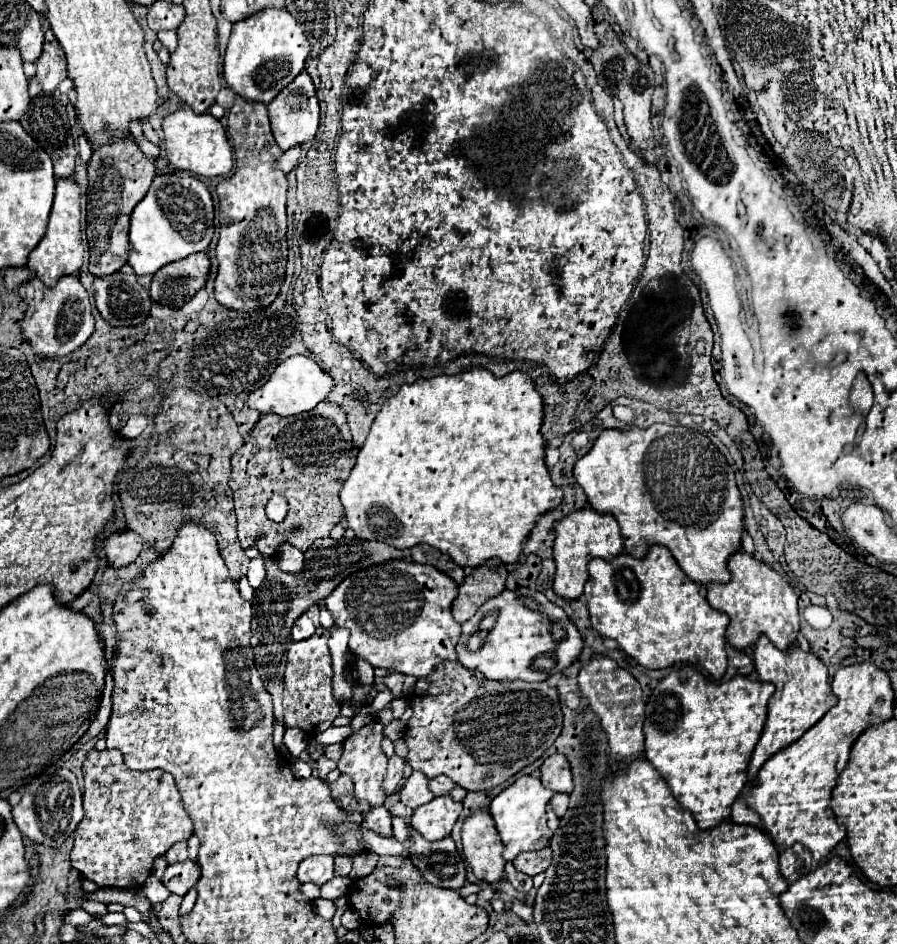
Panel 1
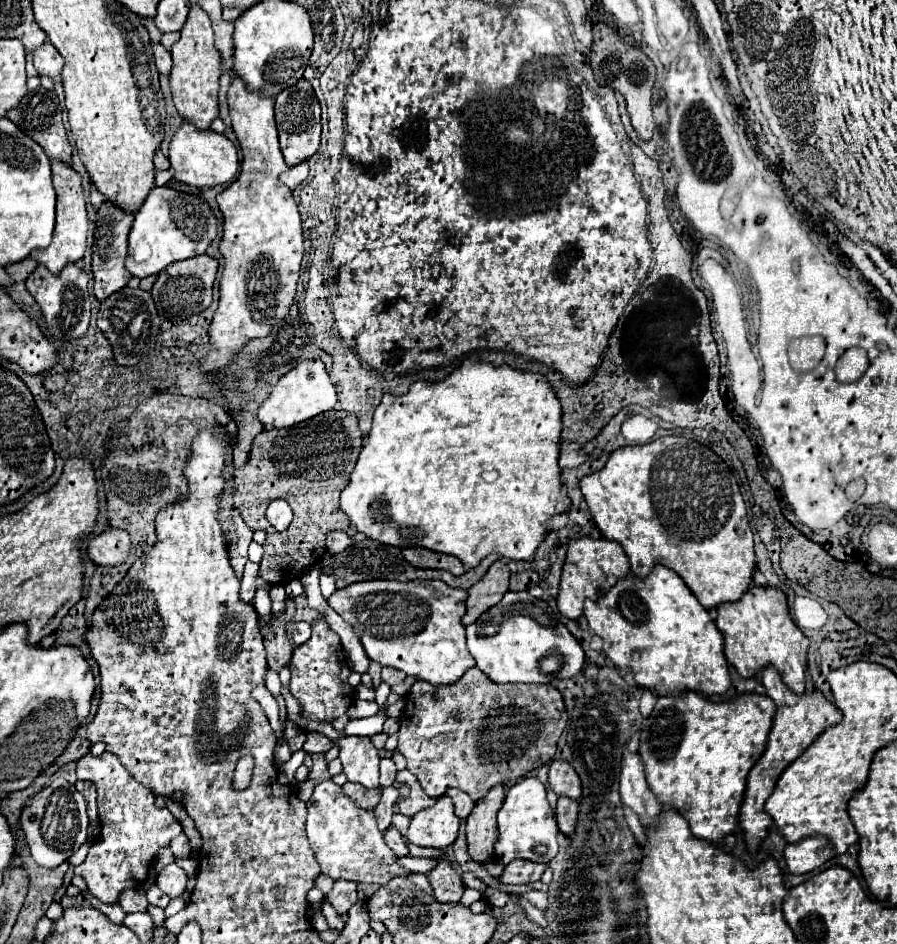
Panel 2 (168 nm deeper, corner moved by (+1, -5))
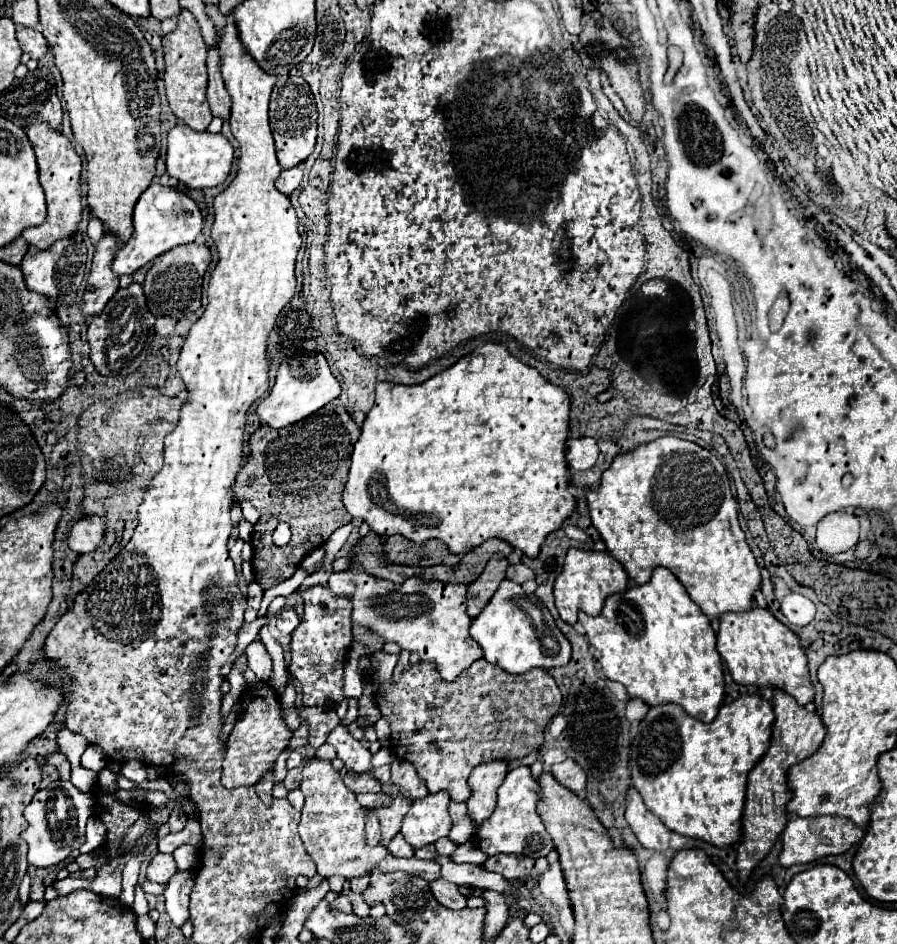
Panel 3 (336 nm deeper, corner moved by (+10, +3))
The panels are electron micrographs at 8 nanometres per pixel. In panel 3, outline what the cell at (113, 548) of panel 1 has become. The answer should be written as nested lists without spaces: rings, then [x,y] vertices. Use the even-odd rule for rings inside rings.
[[[86,515],[78,523],[74,523],[70,535],[68,535],[68,547],[76,553],[92,553],[106,529],[106,521],[96,515]]]

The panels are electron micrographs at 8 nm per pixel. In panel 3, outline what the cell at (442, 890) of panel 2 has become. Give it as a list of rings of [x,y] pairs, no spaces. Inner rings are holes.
[[[436,879],[430,883],[430,889],[440,905],[444,905],[448,909],[464,909],[466,907],[466,897],[458,891],[458,887],[454,883]]]

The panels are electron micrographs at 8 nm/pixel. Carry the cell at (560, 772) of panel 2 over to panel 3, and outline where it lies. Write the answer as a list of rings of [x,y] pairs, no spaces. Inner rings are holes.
[[[566,759],[562,763],[552,765],[550,771],[552,771],[552,775],[556,777],[558,783],[562,783],[568,789],[572,789],[574,793],[584,791],[584,787],[586,787],[586,773],[584,773],[584,769],[580,769],[580,765],[576,761]]]

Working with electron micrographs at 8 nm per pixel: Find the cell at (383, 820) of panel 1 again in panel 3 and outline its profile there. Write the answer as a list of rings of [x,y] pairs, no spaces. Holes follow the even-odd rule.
[[[396,835],[390,845],[388,845],[388,851],[394,855],[394,857],[414,857],[414,849],[404,841],[402,835]]]

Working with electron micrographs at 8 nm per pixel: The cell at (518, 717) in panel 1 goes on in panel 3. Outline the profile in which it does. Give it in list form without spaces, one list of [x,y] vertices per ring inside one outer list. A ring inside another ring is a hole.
[[[478,659],[468,667],[456,681],[446,683],[436,673],[432,661],[418,661],[416,665],[406,665],[398,681],[378,681],[374,675],[362,677],[364,685],[372,685],[374,703],[382,717],[390,721],[390,749],[398,759],[410,761],[418,775],[426,781],[430,793],[448,791],[452,801],[468,801],[470,787],[468,775],[482,761],[506,759],[514,761],[526,757],[528,753],[542,747],[544,727],[558,713],[562,705],[562,693],[556,681],[544,669],[532,669],[522,675],[504,673],[504,669]]]

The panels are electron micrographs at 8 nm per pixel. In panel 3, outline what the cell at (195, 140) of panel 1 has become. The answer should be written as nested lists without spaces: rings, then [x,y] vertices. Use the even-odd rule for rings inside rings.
[[[178,123],[168,133],[168,153],[166,153],[166,169],[170,177],[176,177],[190,189],[206,189],[216,187],[226,181],[232,171],[234,147],[224,135],[214,135],[208,131],[192,131],[188,125]]]

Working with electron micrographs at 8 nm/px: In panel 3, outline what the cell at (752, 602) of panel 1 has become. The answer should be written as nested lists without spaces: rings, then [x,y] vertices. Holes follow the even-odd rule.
[[[752,607],[746,613],[724,613],[720,617],[718,653],[728,663],[730,675],[738,685],[782,689],[800,705],[814,701],[814,687],[808,673],[808,659],[794,631],[782,625],[770,609]]]

